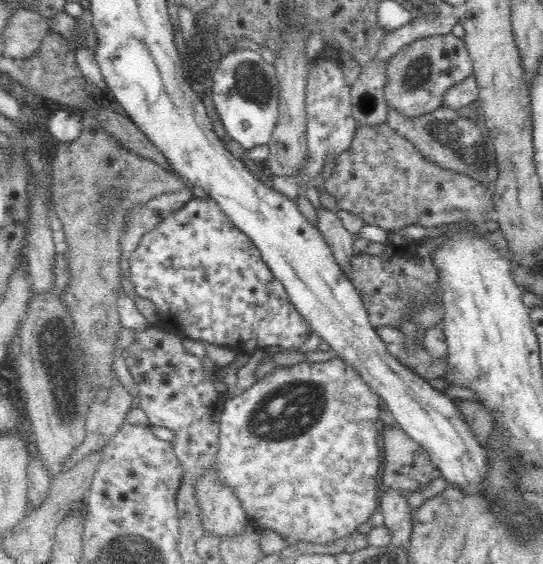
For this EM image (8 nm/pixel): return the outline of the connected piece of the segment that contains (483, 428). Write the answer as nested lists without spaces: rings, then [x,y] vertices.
[[[459,400],[457,407],[479,443],[482,446],[487,445],[494,428],[494,416],[490,414],[490,410],[477,401]]]

